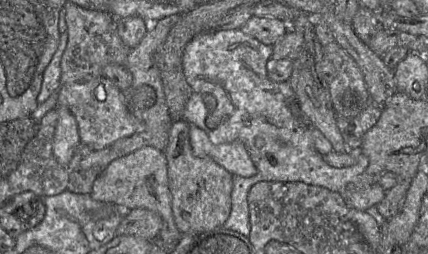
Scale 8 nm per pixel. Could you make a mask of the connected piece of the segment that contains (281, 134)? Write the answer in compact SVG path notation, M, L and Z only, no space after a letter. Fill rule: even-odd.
M240 29L206 31L195 36L185 47L182 65L187 83L192 93L186 103L183 119L189 124L194 124L204 130L214 144L224 144L241 141L246 146L249 155L257 169L254 176L242 177L233 175L233 187L231 193L231 212L223 226L226 229L236 231L248 237L250 234L250 218L248 206L248 193L251 187L259 181L279 182L303 182L308 185L324 187L330 191L343 194L346 185L364 173L369 165L369 159L360 148L351 149L349 153L356 159L356 163L350 167L336 168L330 166L317 151L312 130L313 126L301 114L296 94L290 82L274 82L267 74L267 62L271 58L273 46L265 45ZM205 94L212 94L217 105L214 109L208 109L202 99ZM209 116L222 118L216 128L211 129L206 125ZM257 138L264 141L263 147L255 145Z

